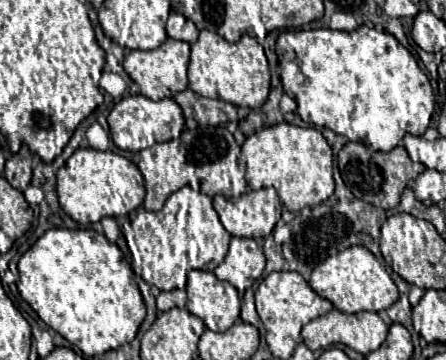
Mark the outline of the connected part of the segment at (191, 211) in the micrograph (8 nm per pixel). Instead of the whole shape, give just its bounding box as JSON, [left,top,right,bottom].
[122,187,232,291]

